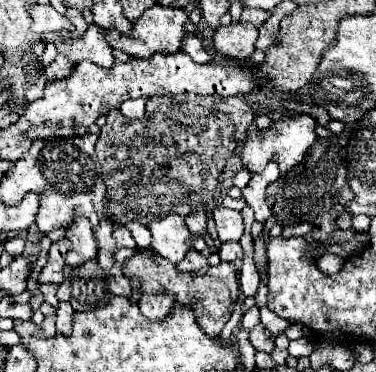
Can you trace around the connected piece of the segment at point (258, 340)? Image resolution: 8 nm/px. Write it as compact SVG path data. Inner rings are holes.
M257 325L251 333L249 333L249 341L251 345L257 349L257 351L263 351L263 353L271 353L275 349L275 343L273 343L273 337L267 337L263 333L263 325Z

